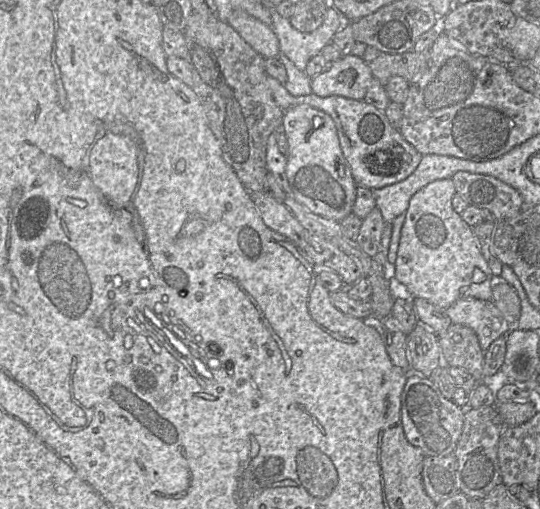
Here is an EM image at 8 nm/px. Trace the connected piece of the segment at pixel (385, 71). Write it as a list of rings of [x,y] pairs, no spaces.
[[[367,46],[362,59],[383,87],[394,76],[417,81],[430,66],[429,51],[389,54]]]

